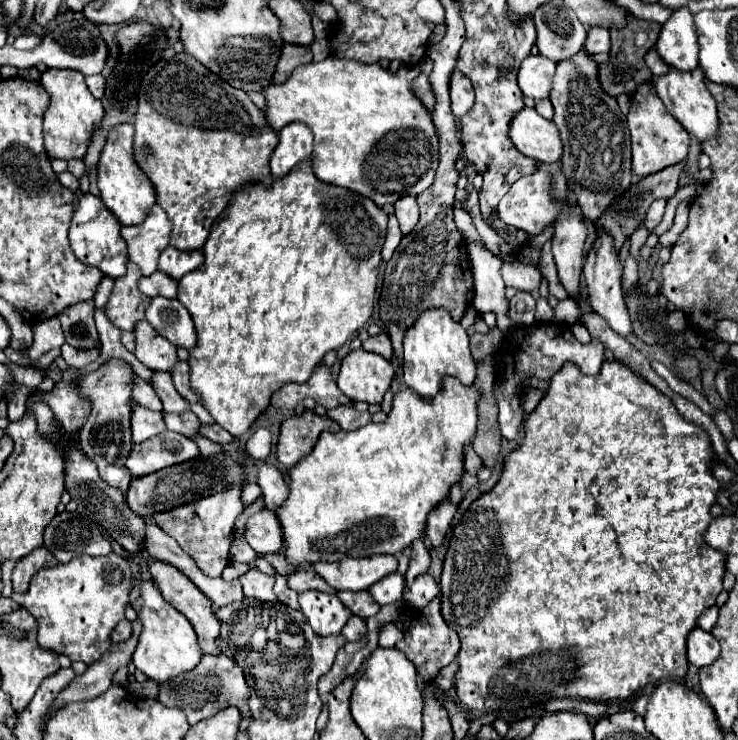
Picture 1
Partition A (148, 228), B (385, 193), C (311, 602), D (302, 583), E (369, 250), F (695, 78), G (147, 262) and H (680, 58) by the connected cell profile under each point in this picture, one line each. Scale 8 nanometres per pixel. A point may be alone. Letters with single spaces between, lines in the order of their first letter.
A G
B
C
D
E
F
H

